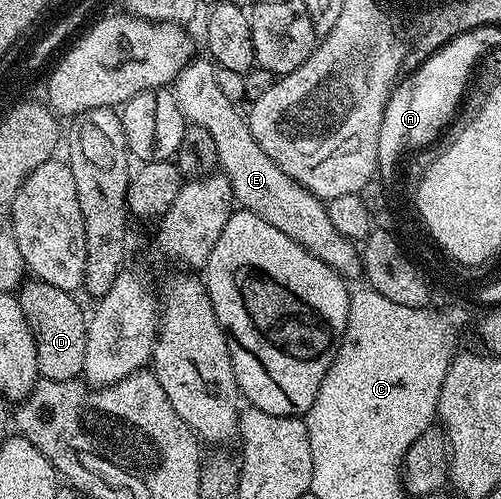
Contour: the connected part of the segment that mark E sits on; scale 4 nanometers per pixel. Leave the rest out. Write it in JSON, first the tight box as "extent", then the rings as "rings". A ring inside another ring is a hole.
{"extent":[173,56,361,275],"rings":[[[196,56],[182,69],[173,82],[173,92],[188,122],[197,127],[205,127],[205,131],[209,131],[213,143],[217,143],[218,168],[223,176],[229,179],[232,198],[238,204],[240,201],[243,204],[240,206],[246,212],[261,215],[261,219],[265,219],[265,223],[273,223],[273,227],[277,227],[277,231],[285,231],[285,235],[289,235],[289,239],[293,239],[298,245],[305,247],[313,255],[317,255],[317,259],[321,259],[329,267],[333,267],[344,275],[358,274],[361,269],[360,250],[353,243],[349,243],[346,236],[341,235],[341,231],[337,231],[337,227],[333,227],[333,222],[329,220],[327,214],[326,204],[301,187],[292,177],[285,175],[285,171],[281,171],[281,167],[277,167],[277,163],[273,163],[273,159],[269,159],[269,155],[265,155],[265,151],[261,151],[257,139],[253,139],[251,128],[247,126],[246,116],[242,112],[239,114],[240,106],[234,101],[225,99],[225,95],[217,88],[216,66],[206,56],[203,57]]]}

